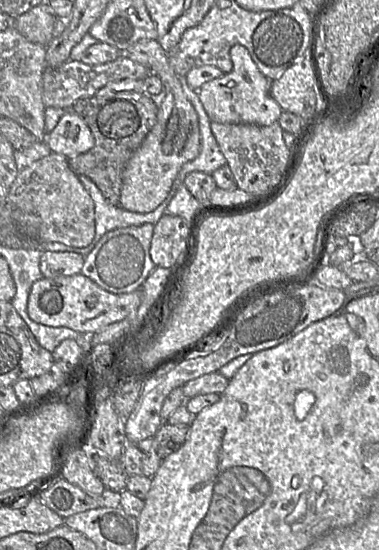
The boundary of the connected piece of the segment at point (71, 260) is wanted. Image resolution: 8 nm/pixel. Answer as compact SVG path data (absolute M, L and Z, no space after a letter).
M43 251L39 268L45 278L71 276L81 273L84 258L78 253Z

